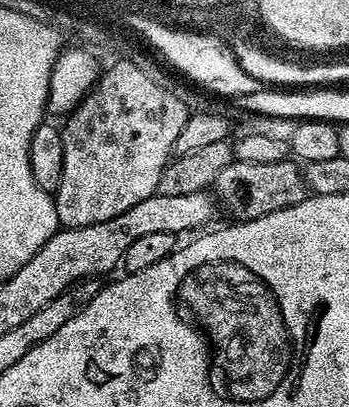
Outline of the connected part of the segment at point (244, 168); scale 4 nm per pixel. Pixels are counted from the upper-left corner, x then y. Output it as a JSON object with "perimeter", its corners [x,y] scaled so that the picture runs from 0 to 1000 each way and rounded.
{"perimeter":[[[670,391],[650,418],[628,428],[616,455],[619,489],[668,528],[659,533],[682,543],[728,541],[754,526],[845,506],[868,496],[877,479],[871,420],[837,391],[811,398],[696,398]]]}

